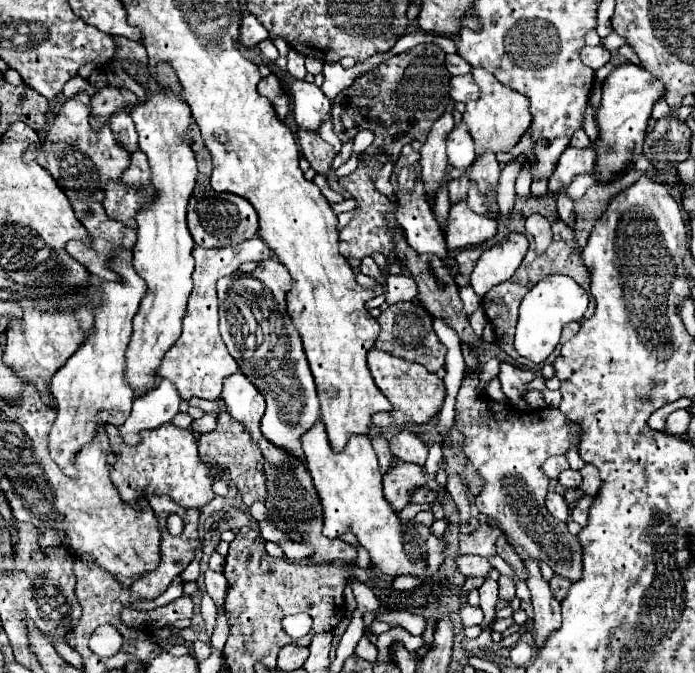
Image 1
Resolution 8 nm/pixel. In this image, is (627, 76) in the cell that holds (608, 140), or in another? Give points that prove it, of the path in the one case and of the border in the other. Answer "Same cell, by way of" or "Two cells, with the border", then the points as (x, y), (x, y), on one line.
Same cell, by way of (610, 105)

